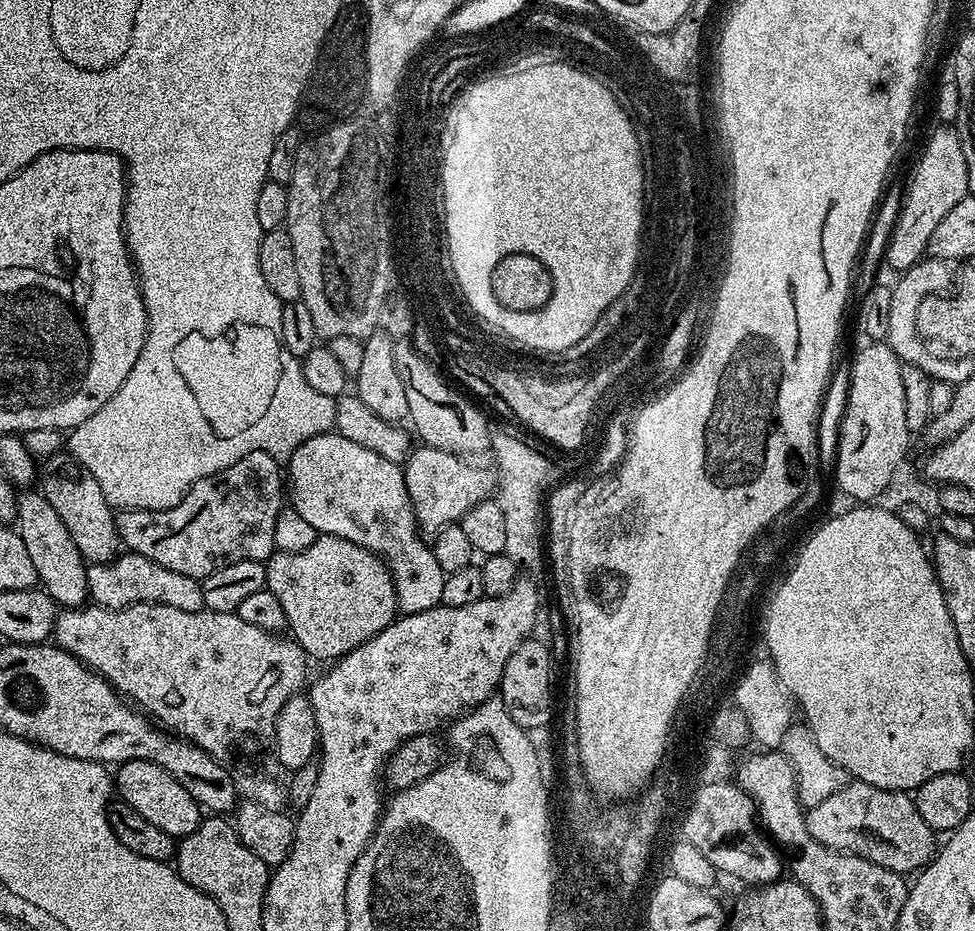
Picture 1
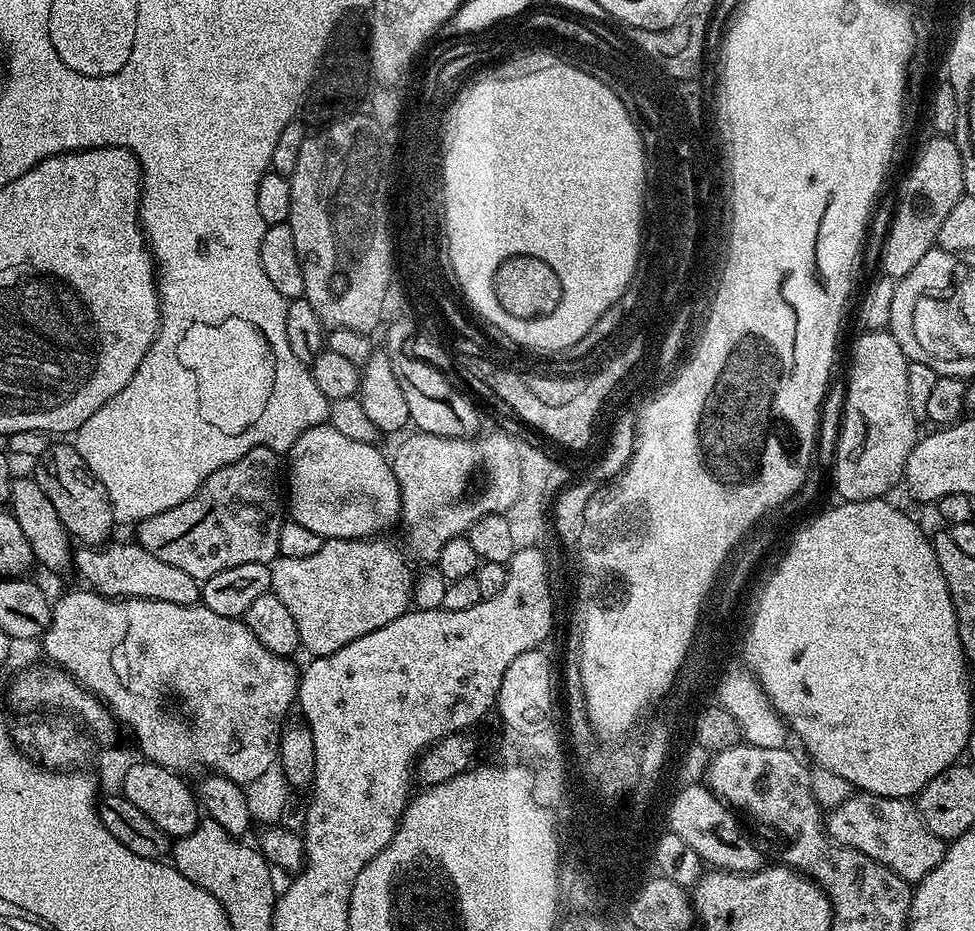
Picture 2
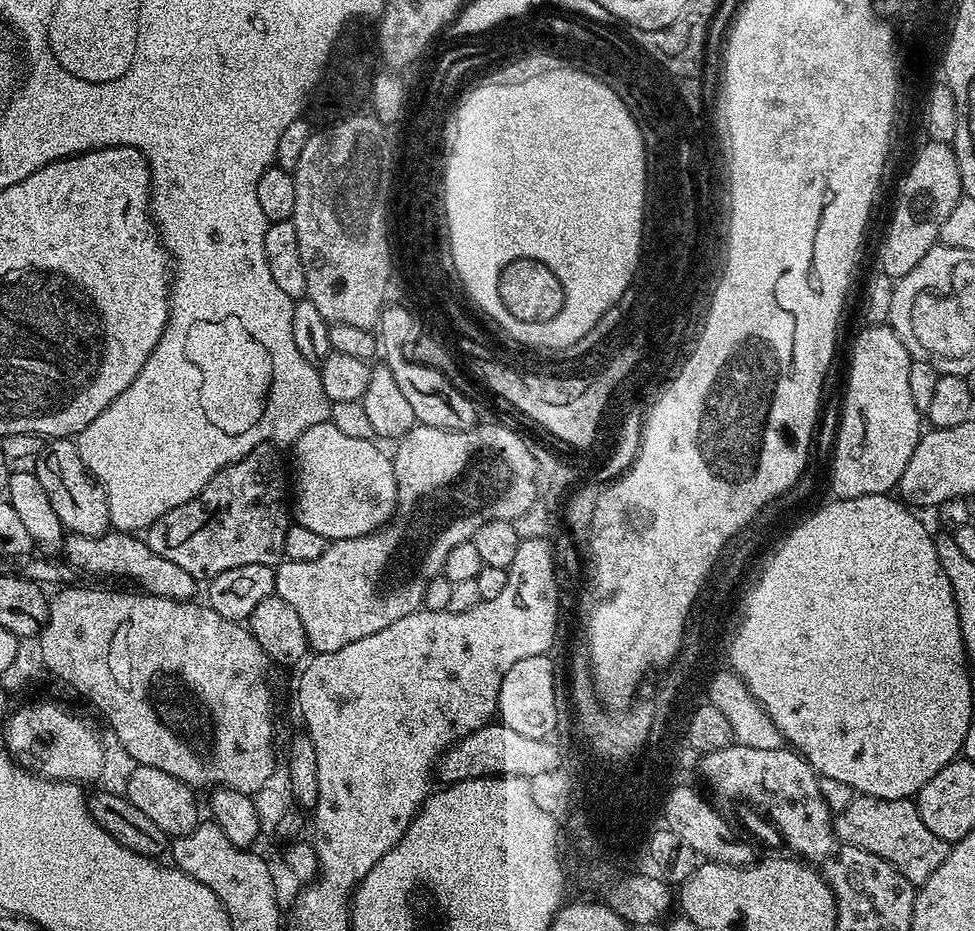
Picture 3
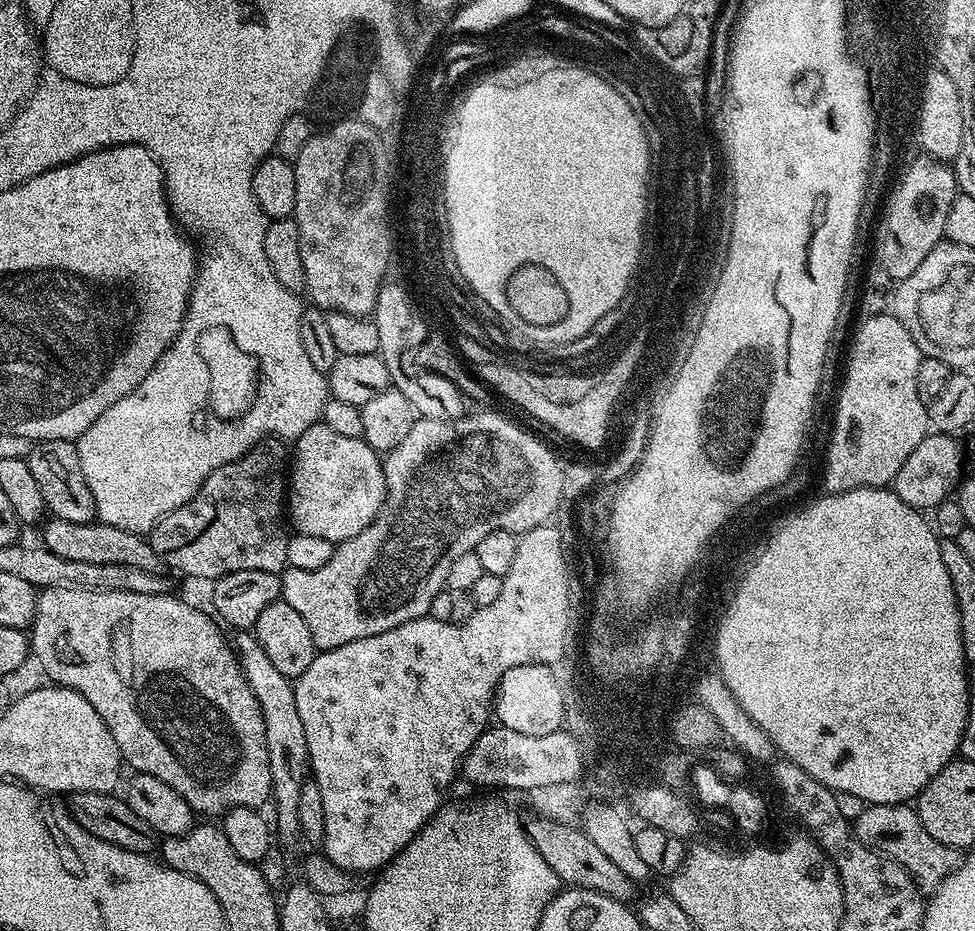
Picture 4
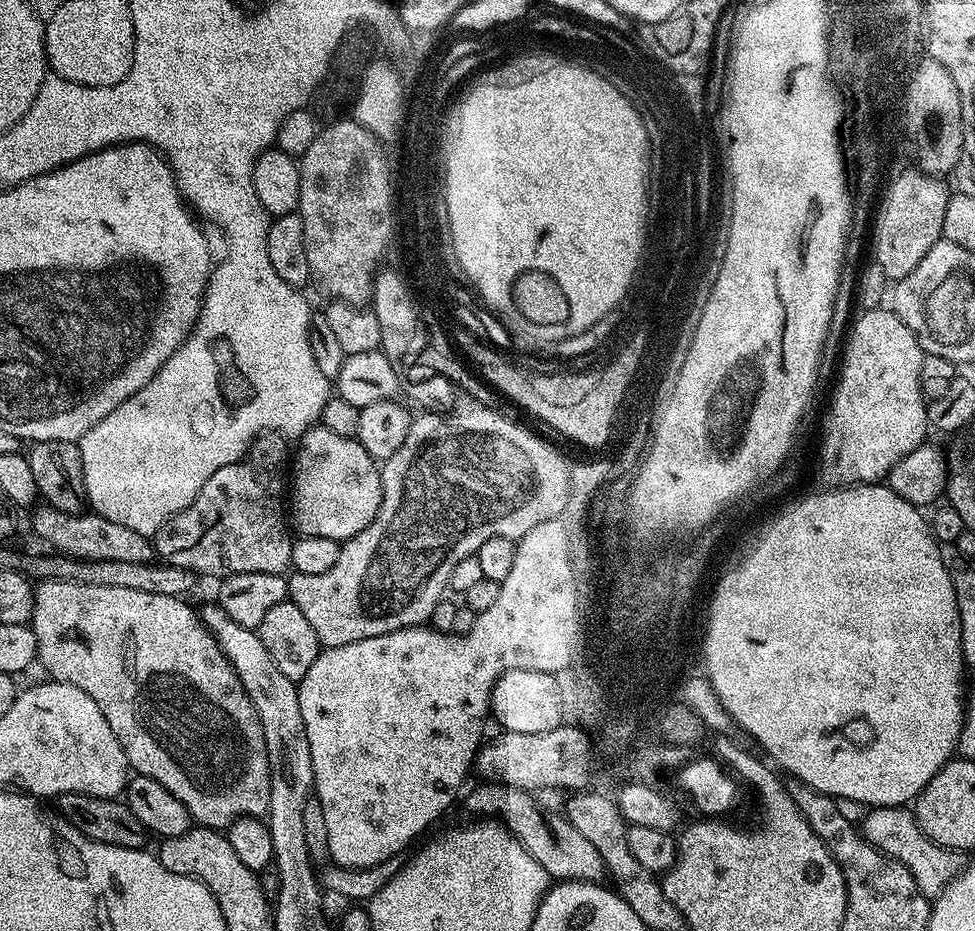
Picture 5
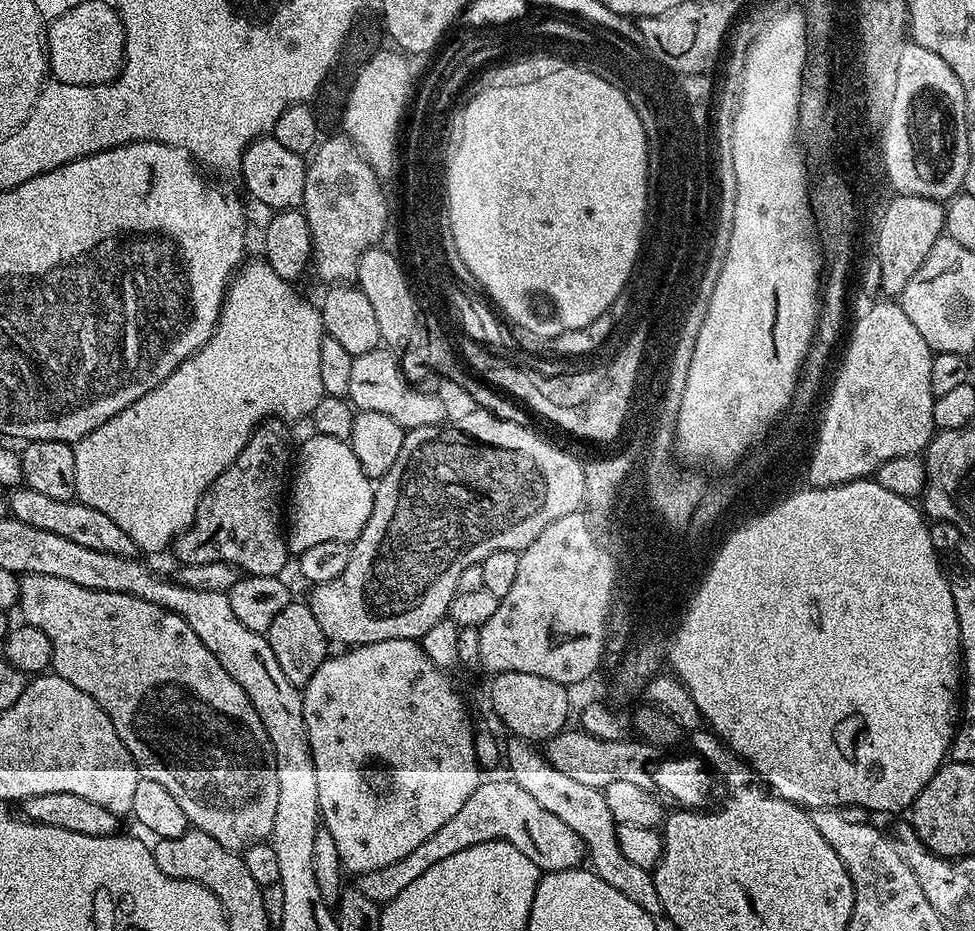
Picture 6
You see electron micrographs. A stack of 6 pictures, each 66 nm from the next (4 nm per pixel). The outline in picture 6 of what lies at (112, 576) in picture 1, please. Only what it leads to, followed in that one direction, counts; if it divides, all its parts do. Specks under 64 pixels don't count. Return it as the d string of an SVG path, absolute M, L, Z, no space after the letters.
M21 486L11 489L8 496L8 511L15 519L26 522L38 530L50 530L50 534L70 538L70 542L78 542L78 546L88 546L90 550L102 550L106 554L130 557L135 557L138 552L134 538L130 538L126 530L114 526L114 522L110 522L110 518L106 518L102 510L94 510L79 502L50 498L47 494L38 494L38 490Z

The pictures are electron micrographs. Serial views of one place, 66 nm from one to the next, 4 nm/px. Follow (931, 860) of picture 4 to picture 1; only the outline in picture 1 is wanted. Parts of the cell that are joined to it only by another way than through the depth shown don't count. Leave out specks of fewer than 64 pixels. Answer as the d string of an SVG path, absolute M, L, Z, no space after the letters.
M852 780L838 794L807 809L806 826L822 846L861 856L901 874L919 873L938 851L937 833L922 822L909 793L882 790L861 780Z

